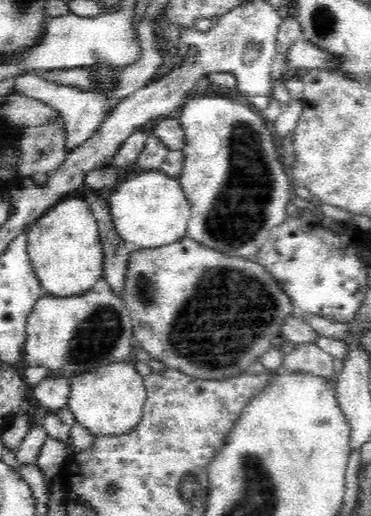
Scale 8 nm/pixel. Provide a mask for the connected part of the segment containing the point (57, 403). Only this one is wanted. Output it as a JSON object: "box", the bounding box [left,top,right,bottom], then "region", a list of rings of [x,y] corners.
{"box":[30,378,71,413],"region":[[[46,378],[30,390],[43,409],[55,413],[68,406],[71,384],[63,378],[59,380]]]}

